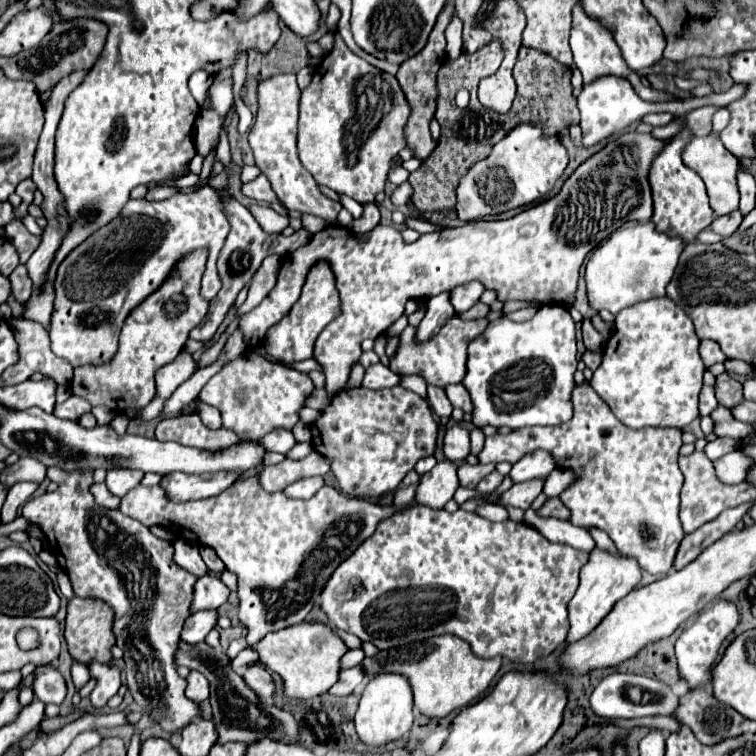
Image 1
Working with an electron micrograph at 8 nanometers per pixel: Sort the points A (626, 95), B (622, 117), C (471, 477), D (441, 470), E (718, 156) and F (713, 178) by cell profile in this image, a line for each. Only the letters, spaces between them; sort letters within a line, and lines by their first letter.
A B
C
D
E F

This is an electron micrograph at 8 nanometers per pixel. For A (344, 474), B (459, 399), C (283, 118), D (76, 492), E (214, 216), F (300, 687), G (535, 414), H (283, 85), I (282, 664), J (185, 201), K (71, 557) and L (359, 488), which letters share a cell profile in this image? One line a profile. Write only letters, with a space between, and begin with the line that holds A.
A L
B
C H
D K
E J
F I
G

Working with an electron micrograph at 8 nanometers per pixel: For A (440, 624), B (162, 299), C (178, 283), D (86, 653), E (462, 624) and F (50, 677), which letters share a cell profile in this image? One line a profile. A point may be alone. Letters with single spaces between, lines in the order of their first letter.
A E
B C
D
F

